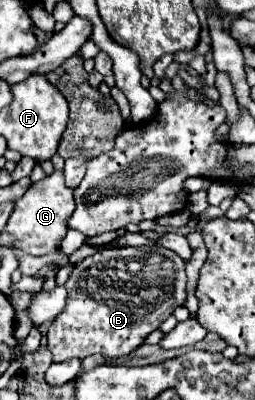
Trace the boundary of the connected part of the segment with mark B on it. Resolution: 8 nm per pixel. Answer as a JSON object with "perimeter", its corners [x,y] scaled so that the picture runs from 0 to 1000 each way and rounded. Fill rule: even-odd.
{"perimeter":[[[639,615],[608,620],[475,620],[475,625],[396,625],[278,675],[263,720],[263,765],[184,820],[184,870],[208,885],[208,905],[247,905],[271,895],[341,895],[357,885],[396,885],[427,900],[459,900],[545,870],[569,845],[647,805],[678,775],[725,760],[725,655],[671,625]]]}

